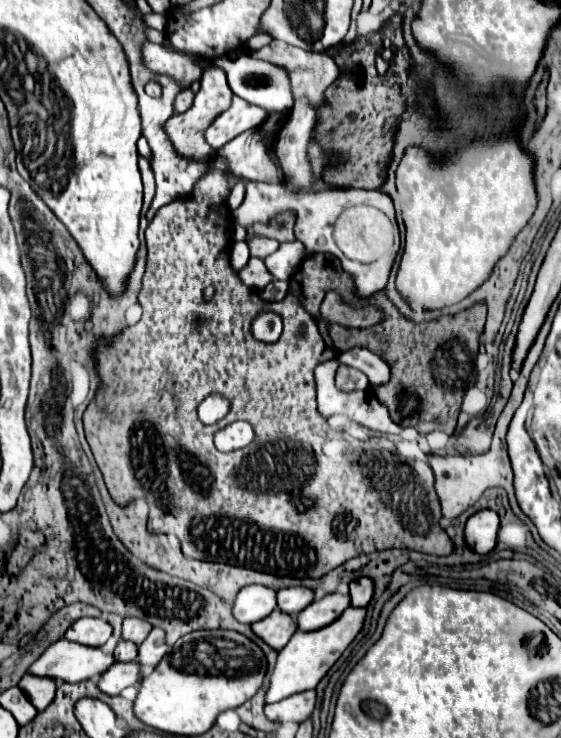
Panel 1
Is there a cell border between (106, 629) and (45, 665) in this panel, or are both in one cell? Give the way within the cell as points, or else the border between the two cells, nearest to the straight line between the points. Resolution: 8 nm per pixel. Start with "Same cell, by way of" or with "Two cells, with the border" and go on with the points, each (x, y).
Two cells, with the border (64, 637), (70, 640), (70, 642), (77, 642), (78, 644), (84, 646), (101, 647)

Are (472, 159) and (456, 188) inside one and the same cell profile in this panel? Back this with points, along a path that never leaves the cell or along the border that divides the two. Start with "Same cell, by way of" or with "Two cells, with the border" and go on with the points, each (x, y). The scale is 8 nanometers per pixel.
Same cell, by way of (465, 174)

